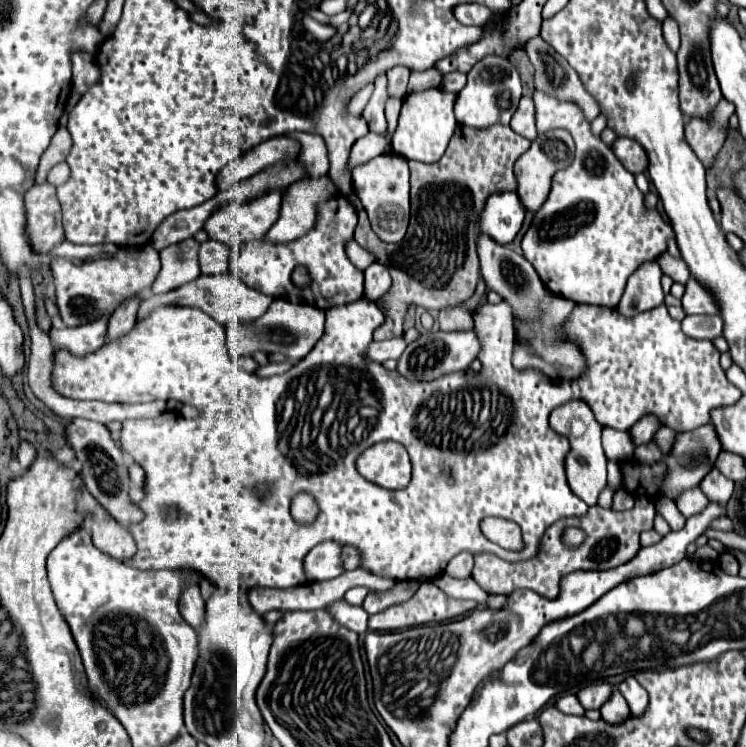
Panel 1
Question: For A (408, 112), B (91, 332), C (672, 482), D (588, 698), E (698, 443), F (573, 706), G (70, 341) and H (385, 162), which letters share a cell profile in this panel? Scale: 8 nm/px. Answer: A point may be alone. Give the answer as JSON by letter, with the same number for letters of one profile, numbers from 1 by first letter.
{"A":1,"B":2,"C":3,"D":4,"E":3,"F":5,"G":2,"H":6}

